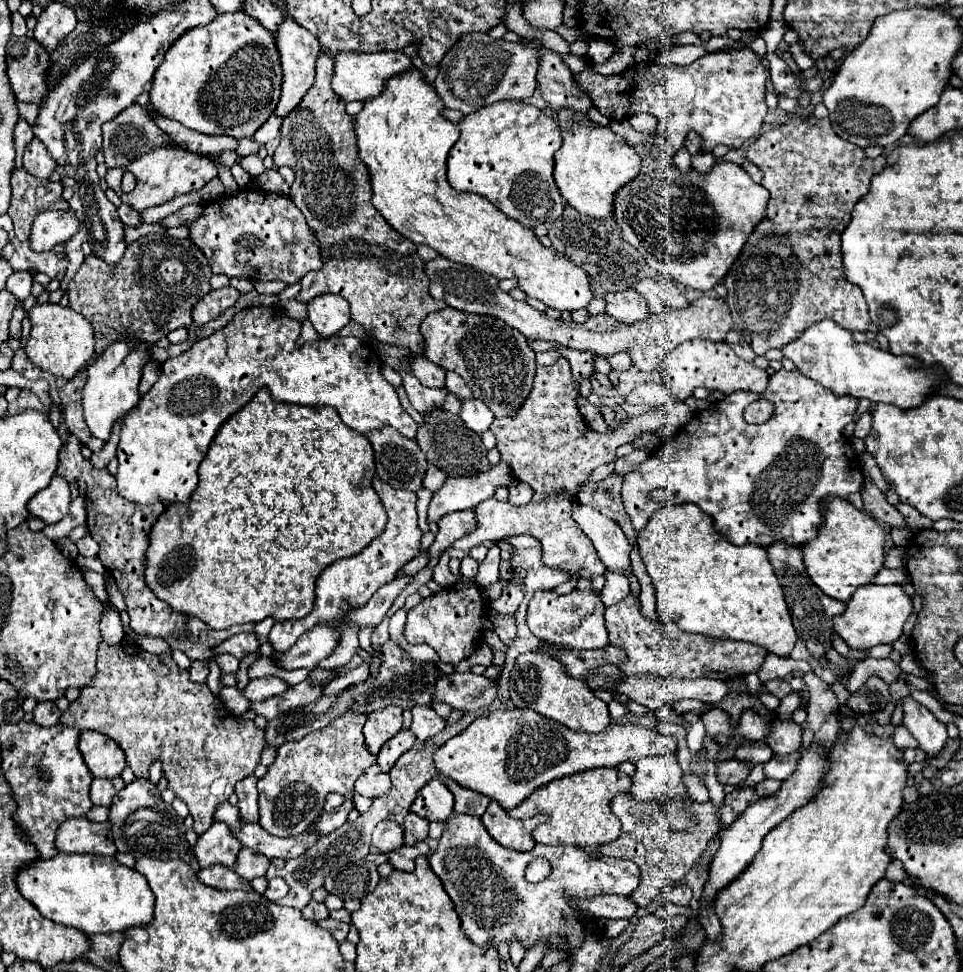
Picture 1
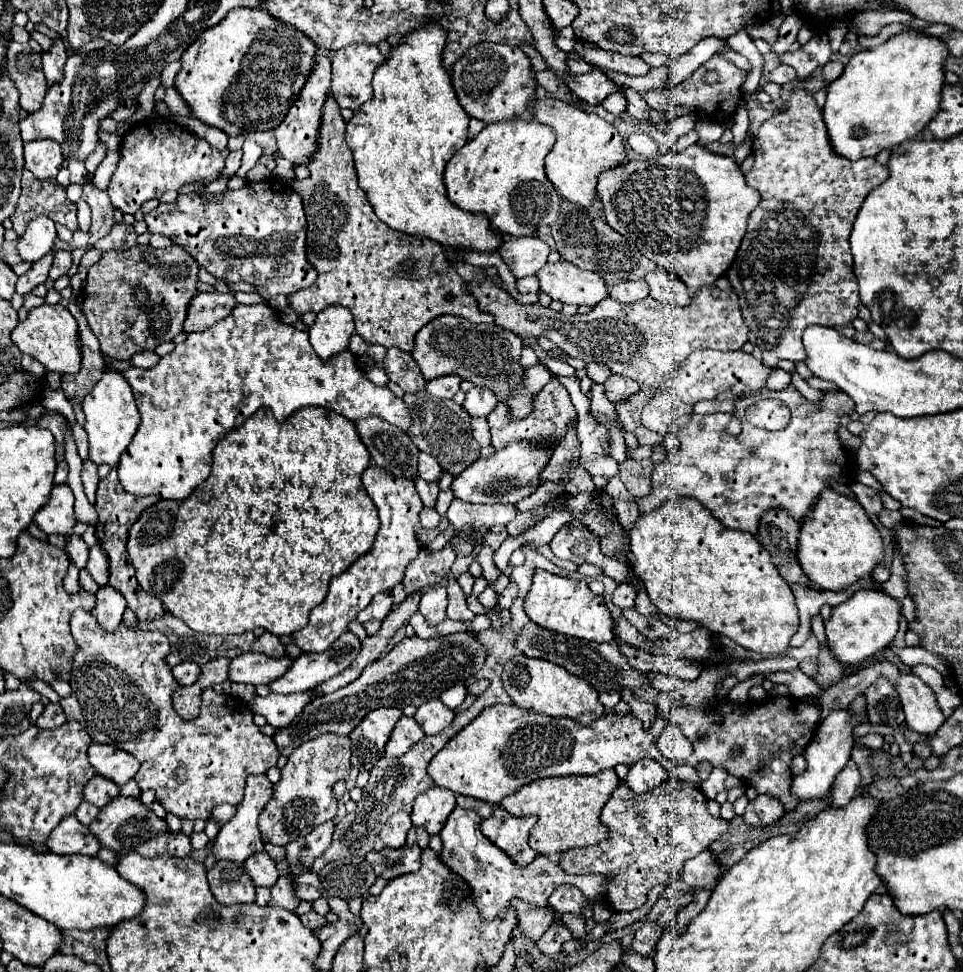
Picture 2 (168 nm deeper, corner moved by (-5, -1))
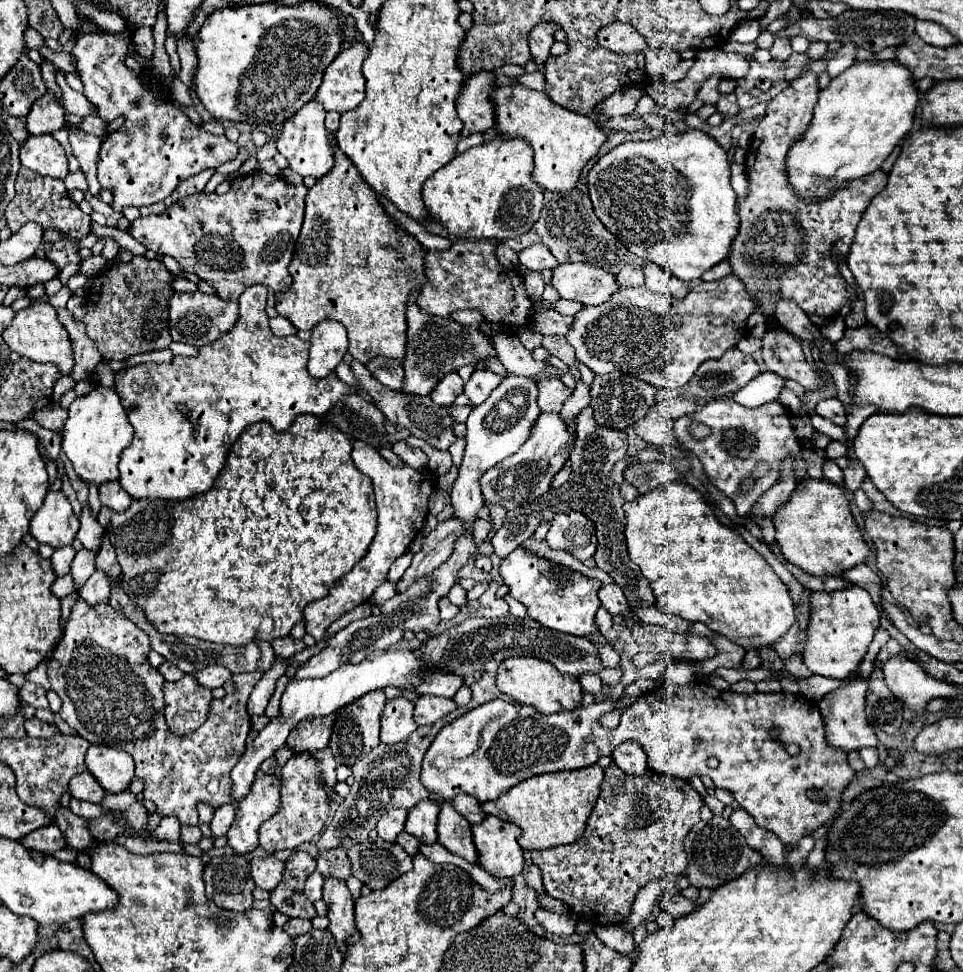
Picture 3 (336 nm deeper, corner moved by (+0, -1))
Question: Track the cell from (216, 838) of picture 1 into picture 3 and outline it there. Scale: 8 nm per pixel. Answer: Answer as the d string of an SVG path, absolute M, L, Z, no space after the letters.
M263 772L255 774L255 782L251 784L247 796L239 800L237 816L233 826L227 832L227 844L233 848L235 854L251 854L257 842L259 826L279 810L279 778L267 776Z

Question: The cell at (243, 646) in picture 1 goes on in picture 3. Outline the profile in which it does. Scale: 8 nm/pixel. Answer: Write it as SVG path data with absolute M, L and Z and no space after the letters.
M285 636L285 638L275 638L271 642L273 650L275 650L275 656L279 658L291 658L293 654L301 652L305 648L305 644L301 640L293 640L291 636Z

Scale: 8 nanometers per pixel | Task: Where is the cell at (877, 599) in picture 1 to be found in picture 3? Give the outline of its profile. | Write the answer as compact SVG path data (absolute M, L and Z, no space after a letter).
M859 586L839 590L833 594L815 592L809 598L811 620L807 628L807 642L803 650L805 666L813 674L829 678L847 678L865 656L875 632L881 628L881 612L871 600L869 592Z

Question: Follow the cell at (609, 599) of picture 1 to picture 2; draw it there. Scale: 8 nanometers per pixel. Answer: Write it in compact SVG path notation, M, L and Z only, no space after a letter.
M620 584L612 594L612 602L622 610L632 608L634 600L636 600L636 590L632 590L632 586L628 586L628 584Z

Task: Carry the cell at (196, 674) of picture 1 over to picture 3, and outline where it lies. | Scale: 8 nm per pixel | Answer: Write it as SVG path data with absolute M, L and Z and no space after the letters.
M163 662L161 666L159 666L159 672L163 674L163 678L167 680L167 682L177 682L177 680L181 680L183 676L185 676L185 672L181 672L175 664L171 664L171 662Z

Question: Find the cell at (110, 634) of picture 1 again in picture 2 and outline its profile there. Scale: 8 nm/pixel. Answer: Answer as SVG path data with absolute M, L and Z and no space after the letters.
M100 586L100 590L96 592L96 606L94 606L94 616L98 618L98 622L104 626L104 630L116 630L120 624L120 618L126 610L126 602L124 596L112 588L112 586Z

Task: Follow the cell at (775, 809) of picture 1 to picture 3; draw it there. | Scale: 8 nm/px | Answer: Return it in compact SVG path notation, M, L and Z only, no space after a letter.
M857 678L847 686L833 690L817 704L825 722L825 734L829 746L841 748L845 752L851 752L855 748L865 748L865 746L879 746L879 738L875 736L873 728L865 718L865 692L867 692L867 682Z

